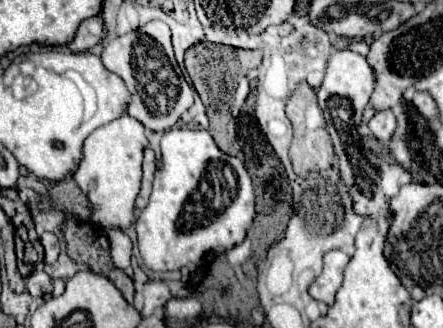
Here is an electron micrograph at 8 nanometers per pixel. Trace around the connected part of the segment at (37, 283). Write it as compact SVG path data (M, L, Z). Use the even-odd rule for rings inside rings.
M42 266L34 268L34 272L26 278L26 290L32 298L42 298L52 292L52 278L42 270Z

